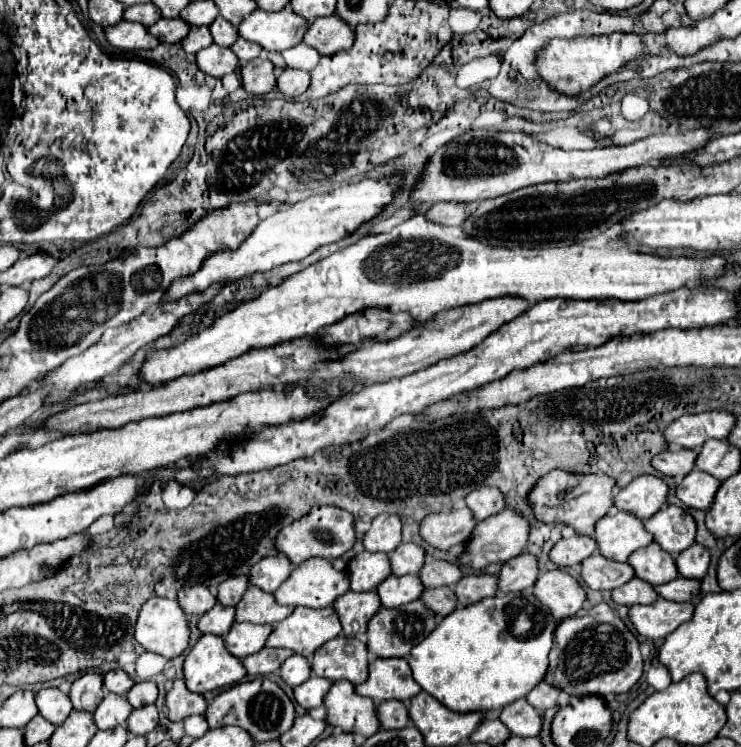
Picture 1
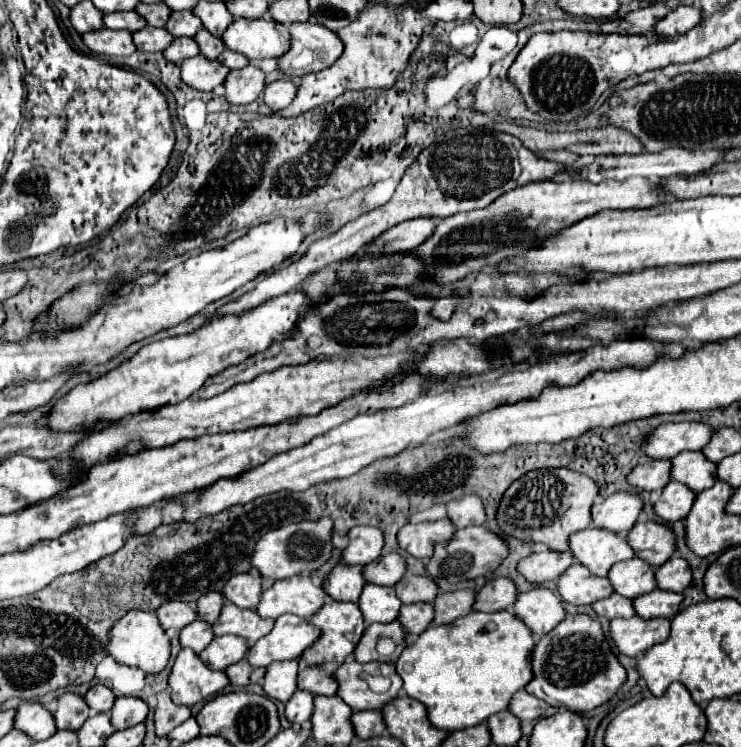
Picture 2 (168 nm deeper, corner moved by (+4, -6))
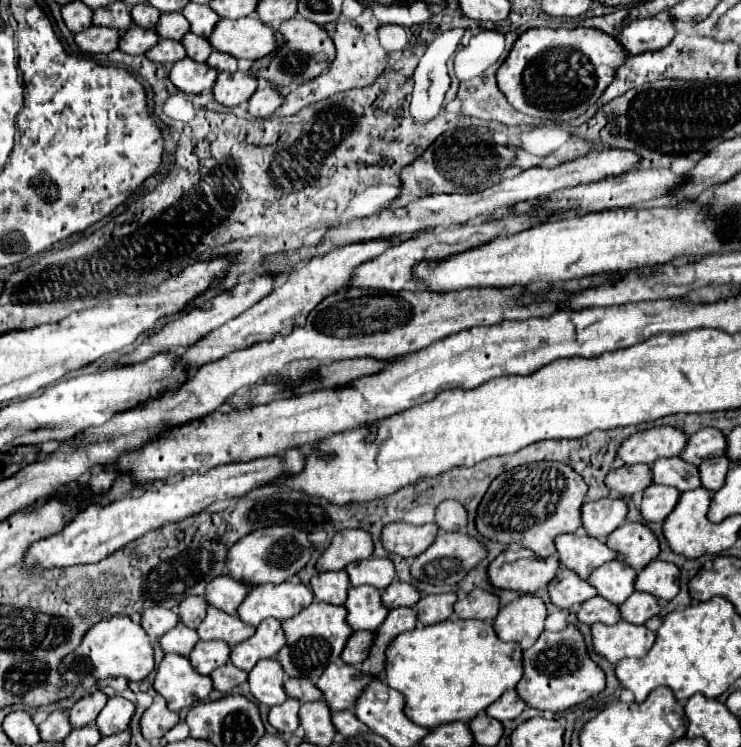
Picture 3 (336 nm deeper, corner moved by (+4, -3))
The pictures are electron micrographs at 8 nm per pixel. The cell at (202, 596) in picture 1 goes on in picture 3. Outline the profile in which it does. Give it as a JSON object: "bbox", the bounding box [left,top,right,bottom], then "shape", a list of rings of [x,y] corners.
{"bbox":[142,606,180,642],"shape":[[[152,606],[142,612],[142,628],[148,632],[151,642],[164,636],[168,630],[172,630],[180,622],[180,616],[168,608]]]}

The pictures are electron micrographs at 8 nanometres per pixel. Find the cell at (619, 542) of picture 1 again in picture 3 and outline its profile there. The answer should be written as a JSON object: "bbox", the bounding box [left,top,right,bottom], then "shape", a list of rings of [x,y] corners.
{"bbox":[556,532,616,580],"shape":[[[580,532],[560,534],[556,538],[556,550],[560,554],[560,564],[572,568],[584,580],[596,568],[616,558],[616,550],[612,550],[604,540]]]}

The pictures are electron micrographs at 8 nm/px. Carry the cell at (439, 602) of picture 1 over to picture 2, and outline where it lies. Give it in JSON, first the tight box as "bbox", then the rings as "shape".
{"bbox":[400,603,434,637],"shape":[[[412,603],[400,607],[400,625],[408,631],[408,637],[420,635],[434,619],[432,603]]]}

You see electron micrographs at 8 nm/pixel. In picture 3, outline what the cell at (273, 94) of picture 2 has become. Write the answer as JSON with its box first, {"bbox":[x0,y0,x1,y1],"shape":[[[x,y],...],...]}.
{"bbox":[248,86,284,118],"shape":[[[260,86],[248,102],[248,112],[256,118],[266,118],[266,116],[274,114],[274,110],[282,104],[282,100],[284,98],[280,96],[280,92],[274,86]]]}

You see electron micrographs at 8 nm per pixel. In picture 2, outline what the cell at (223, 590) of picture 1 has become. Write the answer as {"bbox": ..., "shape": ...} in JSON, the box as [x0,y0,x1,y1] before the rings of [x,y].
{"bbox":[198,593,224,623],"shape":[[[206,593],[198,599],[198,617],[202,617],[206,623],[214,623],[220,615],[220,609],[224,605],[224,597],[220,593]]]}

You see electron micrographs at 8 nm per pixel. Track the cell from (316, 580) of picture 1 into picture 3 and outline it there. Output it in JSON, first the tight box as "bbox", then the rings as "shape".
{"bbox":[238,584,314,626],"shape":[[[260,584],[250,586],[248,598],[240,604],[238,616],[252,626],[258,626],[266,618],[288,620],[314,602],[314,594],[306,584]]]}

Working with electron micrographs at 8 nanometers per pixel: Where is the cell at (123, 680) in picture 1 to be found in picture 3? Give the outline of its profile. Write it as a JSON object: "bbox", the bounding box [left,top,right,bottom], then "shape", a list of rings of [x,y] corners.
{"bbox":[70,690,108,728],"shape":[[[96,690],[92,694],[82,696],[72,708],[70,708],[70,720],[74,728],[80,726],[88,726],[96,720],[96,716],[100,714],[100,710],[106,706],[108,696],[102,690]]]}

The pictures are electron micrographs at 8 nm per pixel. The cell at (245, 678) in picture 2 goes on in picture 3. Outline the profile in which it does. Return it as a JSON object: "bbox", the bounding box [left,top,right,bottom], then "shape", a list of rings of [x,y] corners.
{"bbox":[210,662,248,692],"shape":[[[232,662],[216,668],[210,676],[212,676],[214,688],[220,692],[230,692],[232,688],[236,688],[238,684],[244,684],[248,680],[248,672],[236,668]]]}

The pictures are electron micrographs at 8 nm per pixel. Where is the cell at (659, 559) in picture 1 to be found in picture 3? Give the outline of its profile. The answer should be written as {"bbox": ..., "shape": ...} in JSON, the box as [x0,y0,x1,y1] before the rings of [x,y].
{"bbox":[588,560,636,606],"shape":[[[612,560],[594,570],[588,580],[592,586],[596,586],[600,596],[620,606],[634,592],[636,570],[628,564],[622,564],[620,560]]]}

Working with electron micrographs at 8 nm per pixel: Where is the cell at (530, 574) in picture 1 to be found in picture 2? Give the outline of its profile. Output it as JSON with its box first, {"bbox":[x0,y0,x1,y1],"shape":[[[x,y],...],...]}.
{"bbox":[474,577,516,613],"shape":[[[498,577],[492,583],[486,583],[478,593],[476,593],[476,601],[474,607],[476,611],[484,611],[484,613],[492,613],[492,611],[506,611],[514,605],[516,601],[516,587],[510,579],[506,577]]]}

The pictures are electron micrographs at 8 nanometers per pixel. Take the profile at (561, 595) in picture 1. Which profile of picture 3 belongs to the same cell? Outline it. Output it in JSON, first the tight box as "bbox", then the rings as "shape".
{"bbox":[494,594,548,648],"shape":[[[522,594],[514,602],[506,604],[494,620],[494,630],[500,640],[516,640],[524,648],[530,648],[544,630],[548,616],[546,604],[536,594]]]}

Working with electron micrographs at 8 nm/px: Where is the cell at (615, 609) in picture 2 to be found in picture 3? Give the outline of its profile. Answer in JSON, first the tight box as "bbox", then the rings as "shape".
{"bbox":[578,596,620,624],"shape":[[[594,596],[582,604],[578,612],[578,620],[584,624],[596,624],[596,622],[616,624],[620,620],[620,608],[604,600],[602,596]]]}

